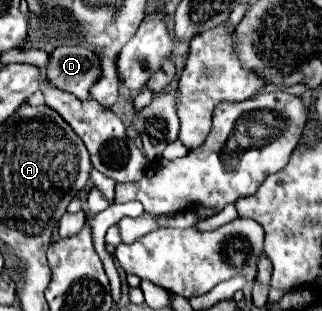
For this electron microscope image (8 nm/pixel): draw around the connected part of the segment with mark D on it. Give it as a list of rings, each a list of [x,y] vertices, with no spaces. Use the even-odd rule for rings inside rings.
[[[57,46],[49,54],[47,82],[79,100],[89,100],[89,88],[101,74],[99,58],[83,46]]]

